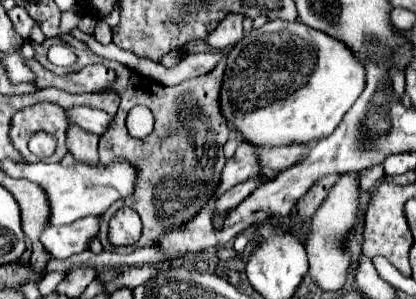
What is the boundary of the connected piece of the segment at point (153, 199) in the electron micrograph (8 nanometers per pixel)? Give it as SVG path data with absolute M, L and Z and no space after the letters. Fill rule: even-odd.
M101 60L101 62L111 66L115 72L119 72L119 83L113 83L111 90L121 94L121 106L115 114L115 128L111 128L111 132L103 134L99 140L99 160L103 164L105 162L109 164L115 158L123 158L123 160L127 158L131 164L135 164L141 170L141 176L133 196L129 196L127 200L115 202L101 216L101 230L97 238L103 244L103 250L127 254L141 246L159 244L161 236L169 230L169 226L187 224L199 214L199 210L207 202L213 200L215 190L221 182L221 170L225 166L223 144L229 138L229 128L219 102L225 64L217 64L217 68L213 68L207 76L191 78L177 86L163 87L144 77L142 77L144 84L139 83L139 80L123 83L123 70L127 70L123 64L111 62L111 60ZM137 104L147 106L155 116L153 134L141 140L129 136L125 126L125 114L129 114L129 110ZM121 206L133 206L133 210L141 216L141 222L143 222L143 234L139 242L135 242L133 246L131 244L115 246L109 242L109 236L107 236L109 220Z

